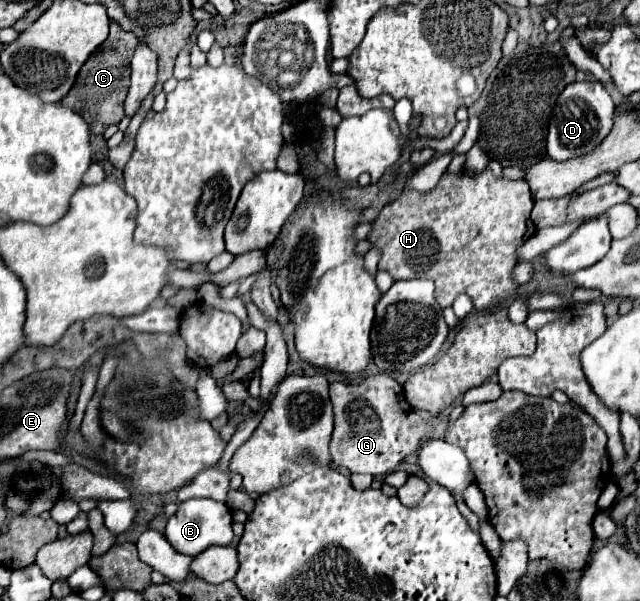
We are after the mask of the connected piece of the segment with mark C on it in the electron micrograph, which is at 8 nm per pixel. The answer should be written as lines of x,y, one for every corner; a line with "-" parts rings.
112,21
108,39
88,57
76,77
74,87
60,101
64,107
70,107
78,115
82,115
94,135
102,135
106,127
118,125
124,117
124,99
130,87
130,59
136,45
138,37
130,31
124,31
116,21

